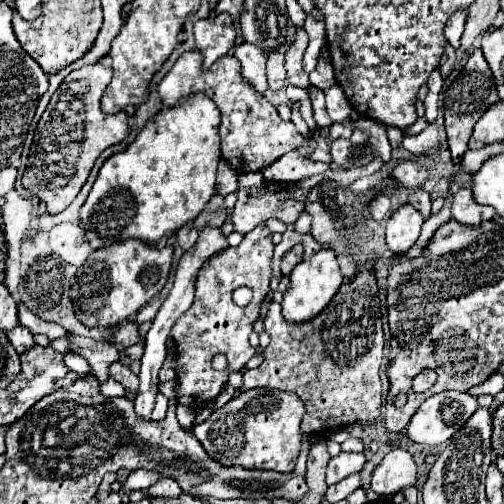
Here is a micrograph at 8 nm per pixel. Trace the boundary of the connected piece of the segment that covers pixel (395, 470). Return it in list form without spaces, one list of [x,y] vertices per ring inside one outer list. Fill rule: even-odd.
[[[397,447],[385,455],[371,477],[371,489],[377,495],[395,493],[407,485],[415,485],[415,461],[409,451]]]

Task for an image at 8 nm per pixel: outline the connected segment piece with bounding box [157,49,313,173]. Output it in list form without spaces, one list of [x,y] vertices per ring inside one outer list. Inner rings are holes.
[[[199,49],[183,53],[157,89],[163,99],[163,105],[167,107],[175,105],[177,101],[193,93],[205,93],[217,103],[223,117],[219,125],[221,151],[225,161],[237,173],[259,171],[271,165],[273,161],[277,161],[287,151],[299,149],[313,141],[313,135],[303,137],[291,121],[283,121],[277,115],[277,109],[261,93],[257,93],[247,79],[243,79],[241,65],[233,55],[223,55],[223,59],[219,59],[211,69],[201,69],[201,63],[203,63],[203,55]]]

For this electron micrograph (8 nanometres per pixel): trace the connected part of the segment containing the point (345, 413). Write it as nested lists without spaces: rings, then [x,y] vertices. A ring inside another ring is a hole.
[[[365,263],[365,271],[349,283],[341,285],[335,299],[325,307],[323,315],[317,315],[311,323],[289,325],[281,315],[281,305],[271,303],[265,317],[265,331],[271,335],[271,343],[263,351],[265,361],[257,369],[243,373],[241,393],[255,387],[271,387],[281,391],[293,391],[305,401],[305,415],[301,421],[303,433],[333,433],[351,423],[375,423],[381,417],[381,379],[379,367],[383,359],[383,329],[379,313],[379,289],[373,275],[373,263]]]

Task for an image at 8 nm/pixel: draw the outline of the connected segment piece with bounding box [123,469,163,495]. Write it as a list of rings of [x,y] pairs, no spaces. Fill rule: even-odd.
[[[137,469],[135,473],[131,473],[123,485],[123,489],[139,489],[145,495],[149,495],[149,487],[153,483],[157,483],[163,475],[159,475],[157,471],[149,471],[149,469]]]

